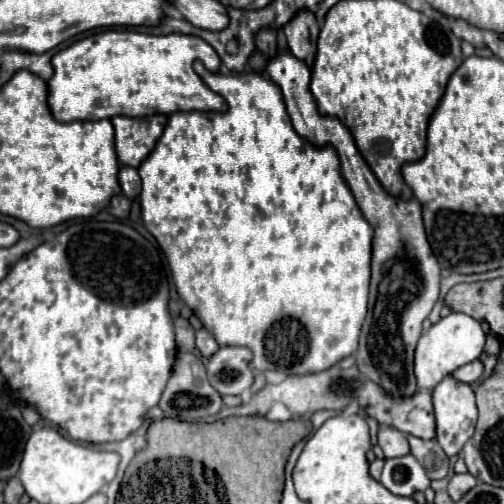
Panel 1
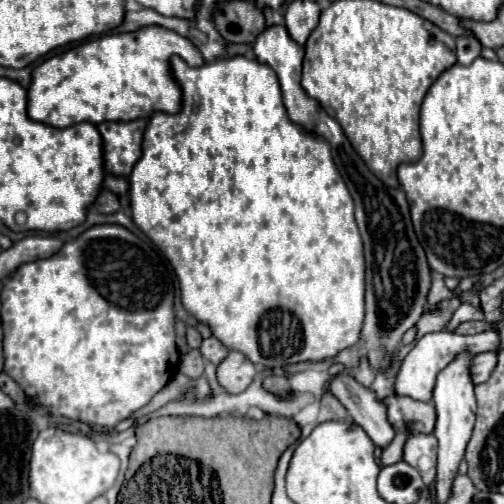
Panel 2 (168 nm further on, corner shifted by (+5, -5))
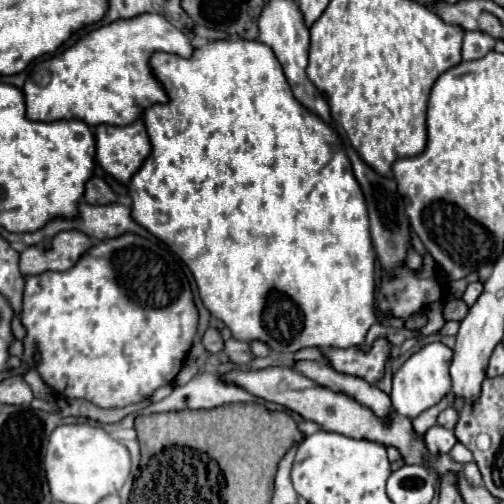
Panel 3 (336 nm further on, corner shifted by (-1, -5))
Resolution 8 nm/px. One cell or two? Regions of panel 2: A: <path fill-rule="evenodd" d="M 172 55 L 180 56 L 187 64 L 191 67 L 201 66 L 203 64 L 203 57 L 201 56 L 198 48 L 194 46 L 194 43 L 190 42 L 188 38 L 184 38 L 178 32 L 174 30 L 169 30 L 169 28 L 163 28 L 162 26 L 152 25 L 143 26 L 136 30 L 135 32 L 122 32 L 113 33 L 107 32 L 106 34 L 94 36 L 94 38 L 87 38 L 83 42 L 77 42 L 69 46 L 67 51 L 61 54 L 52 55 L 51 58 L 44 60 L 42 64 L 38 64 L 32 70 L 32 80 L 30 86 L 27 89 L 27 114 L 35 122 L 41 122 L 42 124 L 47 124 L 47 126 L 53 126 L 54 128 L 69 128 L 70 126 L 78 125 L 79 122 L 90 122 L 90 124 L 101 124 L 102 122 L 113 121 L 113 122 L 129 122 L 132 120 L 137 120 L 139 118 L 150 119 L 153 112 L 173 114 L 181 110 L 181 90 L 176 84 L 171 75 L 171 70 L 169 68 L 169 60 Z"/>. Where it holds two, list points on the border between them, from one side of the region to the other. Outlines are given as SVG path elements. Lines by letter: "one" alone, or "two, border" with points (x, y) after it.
A: one

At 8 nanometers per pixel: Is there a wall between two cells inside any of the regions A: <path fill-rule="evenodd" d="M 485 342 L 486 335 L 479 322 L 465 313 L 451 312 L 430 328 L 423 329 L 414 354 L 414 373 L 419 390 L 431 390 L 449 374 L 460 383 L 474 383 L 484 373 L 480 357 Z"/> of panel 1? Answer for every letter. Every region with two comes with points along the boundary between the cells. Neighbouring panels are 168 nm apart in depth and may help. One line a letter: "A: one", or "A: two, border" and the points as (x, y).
A: two, border (479, 359), (467, 362), (449, 373)

